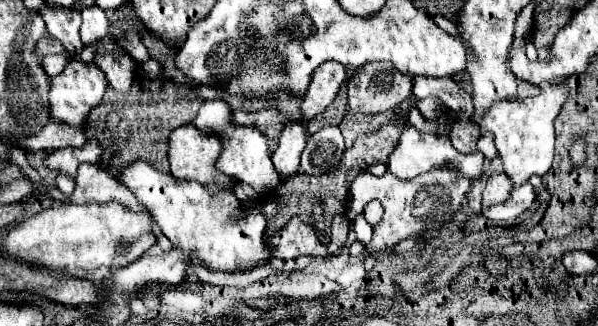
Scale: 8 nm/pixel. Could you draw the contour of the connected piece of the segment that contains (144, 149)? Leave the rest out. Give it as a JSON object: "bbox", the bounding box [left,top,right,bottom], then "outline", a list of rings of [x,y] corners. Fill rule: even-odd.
{"bbox":[85,32,203,178],"outline":[[[143,32],[143,44],[149,50],[149,56],[155,60],[161,60],[165,66],[165,74],[155,78],[155,80],[139,80],[139,84],[135,84],[127,94],[115,94],[115,90],[107,88],[107,94],[101,102],[101,106],[97,106],[95,110],[91,110],[87,126],[85,126],[85,136],[91,140],[95,138],[99,142],[99,146],[103,148],[103,154],[97,162],[97,166],[101,170],[105,170],[109,176],[119,178],[123,174],[123,170],[127,166],[131,166],[137,160],[145,160],[151,166],[169,172],[169,162],[167,162],[167,136],[171,134],[171,130],[175,130],[177,126],[183,124],[191,124],[195,120],[195,114],[199,110],[199,106],[203,104],[203,98],[193,96],[193,100],[183,100],[179,98],[179,86],[181,84],[193,84],[197,86],[197,82],[193,82],[191,78],[179,74],[179,70],[175,68],[175,50],[169,48],[167,44],[163,44],[159,38],[155,38],[151,32]],[[115,110],[121,116],[121,122],[115,130],[109,130],[105,126],[105,118],[107,114]]]}

